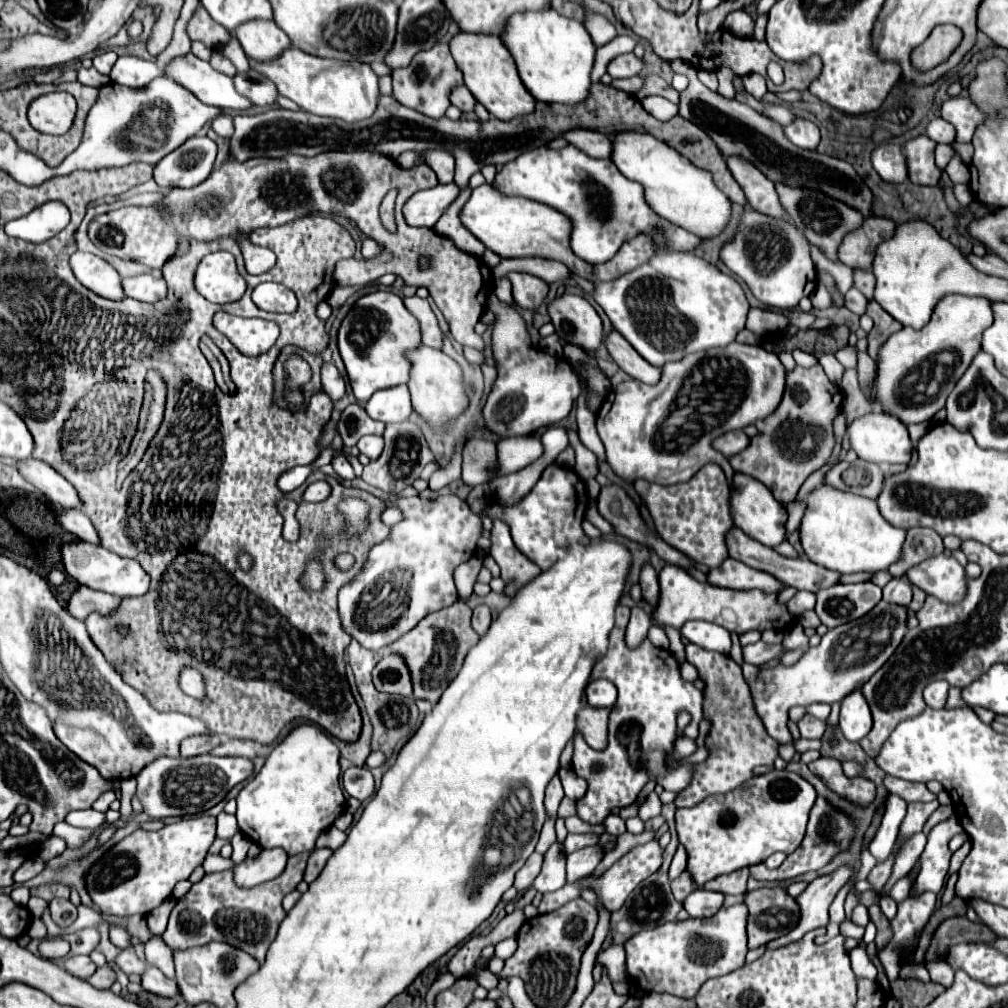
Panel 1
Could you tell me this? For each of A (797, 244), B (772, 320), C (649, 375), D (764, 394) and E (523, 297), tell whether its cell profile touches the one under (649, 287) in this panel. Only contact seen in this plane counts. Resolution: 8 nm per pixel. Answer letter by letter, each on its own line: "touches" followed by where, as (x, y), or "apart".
A: touches (733, 275)
B: touches (746, 317)
C: touches (636, 350)
D: touches (697, 352)
E: apart

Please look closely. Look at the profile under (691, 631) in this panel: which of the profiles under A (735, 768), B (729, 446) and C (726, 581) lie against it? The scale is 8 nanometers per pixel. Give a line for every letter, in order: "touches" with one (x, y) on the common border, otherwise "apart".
A: touches (708, 649)
B: apart
C: apart

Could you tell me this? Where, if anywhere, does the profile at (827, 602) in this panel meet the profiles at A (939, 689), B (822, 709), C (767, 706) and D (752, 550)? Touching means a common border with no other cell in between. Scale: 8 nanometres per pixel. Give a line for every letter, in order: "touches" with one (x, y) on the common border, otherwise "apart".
A: apart
B: apart
C: touches (857, 618)
D: touches (827, 586)

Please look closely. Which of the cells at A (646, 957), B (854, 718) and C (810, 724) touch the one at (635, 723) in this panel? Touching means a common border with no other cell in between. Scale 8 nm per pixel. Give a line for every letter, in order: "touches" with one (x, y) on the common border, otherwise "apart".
A: apart
B: apart
C: apart

